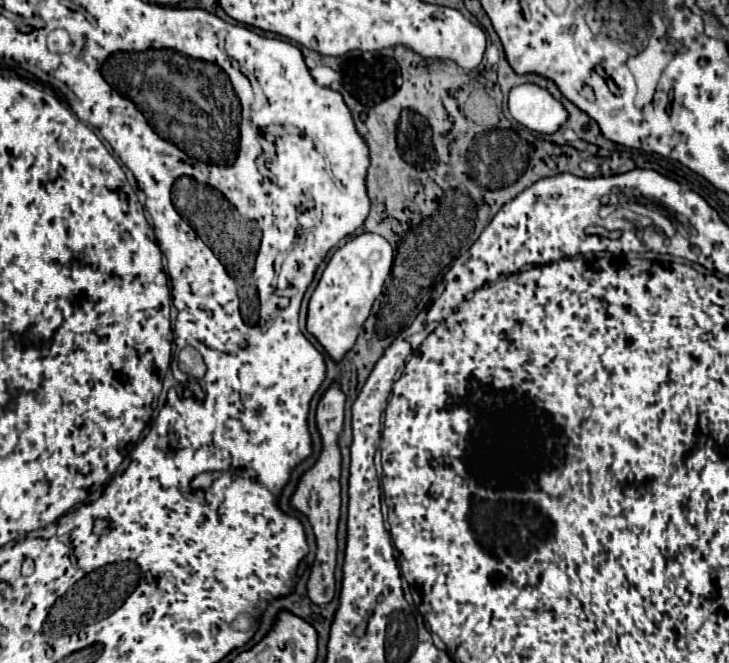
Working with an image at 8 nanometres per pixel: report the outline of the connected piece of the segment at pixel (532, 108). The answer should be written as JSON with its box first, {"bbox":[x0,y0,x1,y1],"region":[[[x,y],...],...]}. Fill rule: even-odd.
{"bbox":[509,83,569,135],"region":[[[521,83],[509,91],[511,117],[531,131],[553,135],[569,119],[567,109],[547,89],[535,83]]]}

